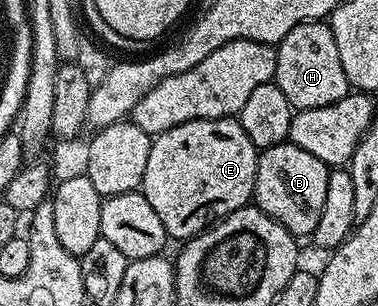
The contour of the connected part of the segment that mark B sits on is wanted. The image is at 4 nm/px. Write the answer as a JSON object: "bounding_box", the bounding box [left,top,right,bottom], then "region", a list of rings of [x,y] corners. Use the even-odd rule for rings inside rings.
{"bounding_box":[252,142,329,237],"region":[[[290,142],[263,149],[256,157],[256,177],[252,191],[255,207],[274,218],[293,236],[311,237],[314,226],[318,226],[322,206],[326,206],[326,178],[329,171],[329,165],[314,158],[310,150],[302,150],[302,146],[294,146]]]}

